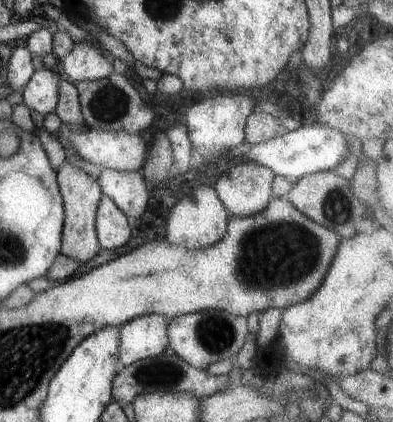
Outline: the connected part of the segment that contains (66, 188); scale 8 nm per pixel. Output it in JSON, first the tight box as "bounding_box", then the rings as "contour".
{"bounding_box":[56,161,102,264],"contour":[[[64,161],[56,169],[56,181],[63,201],[64,221],[61,229],[60,254],[70,257],[72,261],[84,264],[90,257],[94,257],[101,249],[95,232],[95,213],[102,192],[98,182],[88,173],[80,171],[78,167]]]}

